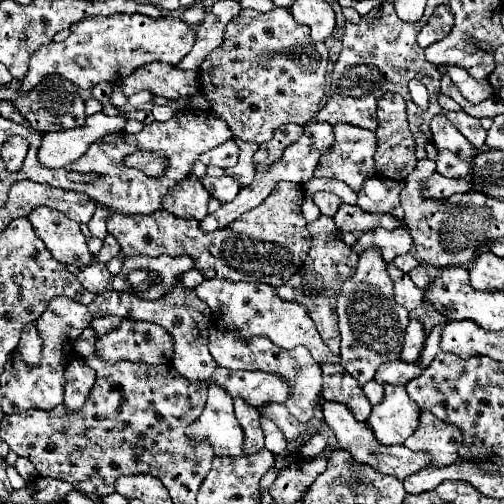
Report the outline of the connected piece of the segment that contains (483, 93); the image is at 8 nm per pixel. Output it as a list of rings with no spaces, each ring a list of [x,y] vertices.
[[[443,66],[443,72],[453,80],[453,84],[459,88],[459,92],[473,104],[479,104],[479,102],[493,96],[493,88],[487,80],[475,80],[463,68]]]

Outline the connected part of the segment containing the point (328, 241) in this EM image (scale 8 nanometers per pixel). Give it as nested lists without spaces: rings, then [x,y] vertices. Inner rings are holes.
[[[321,216],[319,220],[309,224],[309,234],[313,240],[313,246],[309,250],[309,256],[305,258],[303,266],[295,276],[291,276],[289,282],[277,288],[277,294],[285,302],[299,302],[307,308],[321,340],[325,346],[339,354],[339,332],[337,332],[337,296],[341,292],[341,286],[347,278],[351,278],[357,270],[359,256],[351,252],[351,248],[341,240],[341,232],[335,228],[335,222],[331,216]]]

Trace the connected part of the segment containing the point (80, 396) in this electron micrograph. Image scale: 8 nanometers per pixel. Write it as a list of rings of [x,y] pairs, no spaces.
[[[73,358],[65,366],[65,398],[63,404],[67,410],[81,410],[93,390],[97,374],[83,360]]]

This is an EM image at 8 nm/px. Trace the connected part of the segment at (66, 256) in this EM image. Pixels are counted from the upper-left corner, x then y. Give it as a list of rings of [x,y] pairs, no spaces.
[[[39,206],[29,214],[29,220],[57,262],[79,268],[91,264],[93,254],[87,248],[87,240],[81,234],[79,224],[71,218],[47,206]]]

